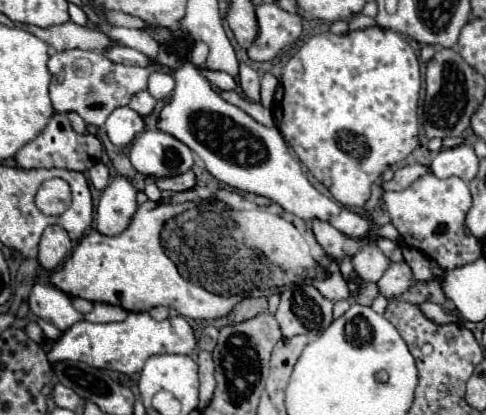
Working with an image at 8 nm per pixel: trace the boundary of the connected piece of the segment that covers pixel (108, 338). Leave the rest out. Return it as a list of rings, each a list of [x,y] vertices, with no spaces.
[[[132,312],[124,322],[92,324],[76,322],[56,340],[54,348],[48,352],[50,364],[62,360],[82,360],[92,368],[108,368],[122,374],[136,374],[144,368],[144,362],[154,354],[192,354],[196,348],[196,338],[192,326],[182,316],[172,316],[162,322],[150,318],[148,312]]]

